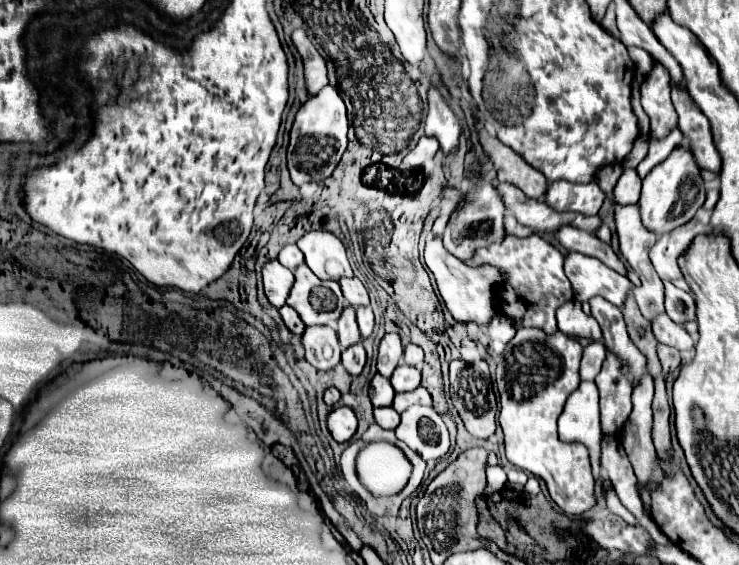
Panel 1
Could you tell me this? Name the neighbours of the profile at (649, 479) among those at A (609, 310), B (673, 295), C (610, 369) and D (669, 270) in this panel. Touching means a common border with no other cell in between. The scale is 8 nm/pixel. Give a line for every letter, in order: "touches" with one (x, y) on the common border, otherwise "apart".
A: touches (638, 379)
B: apart
C: touches (630, 412)
D: apart

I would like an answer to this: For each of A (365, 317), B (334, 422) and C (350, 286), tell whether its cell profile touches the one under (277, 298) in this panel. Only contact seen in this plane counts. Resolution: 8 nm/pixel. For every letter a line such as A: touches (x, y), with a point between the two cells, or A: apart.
A: apart
B: apart
C: apart

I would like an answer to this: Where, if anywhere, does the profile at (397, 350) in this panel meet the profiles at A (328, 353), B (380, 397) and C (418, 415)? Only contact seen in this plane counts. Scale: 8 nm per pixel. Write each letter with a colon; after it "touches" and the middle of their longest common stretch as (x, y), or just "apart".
A: apart
B: touches (383, 375)
C: apart

